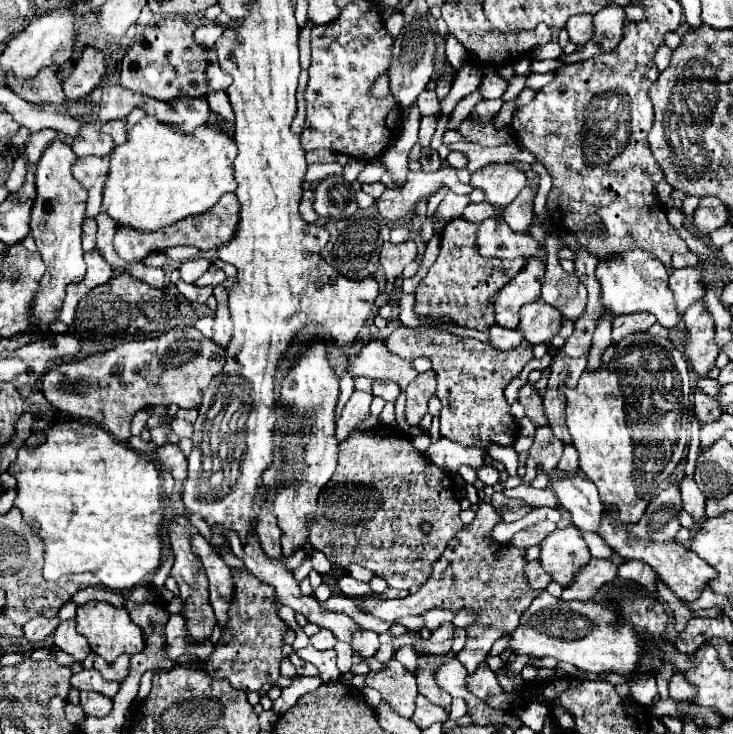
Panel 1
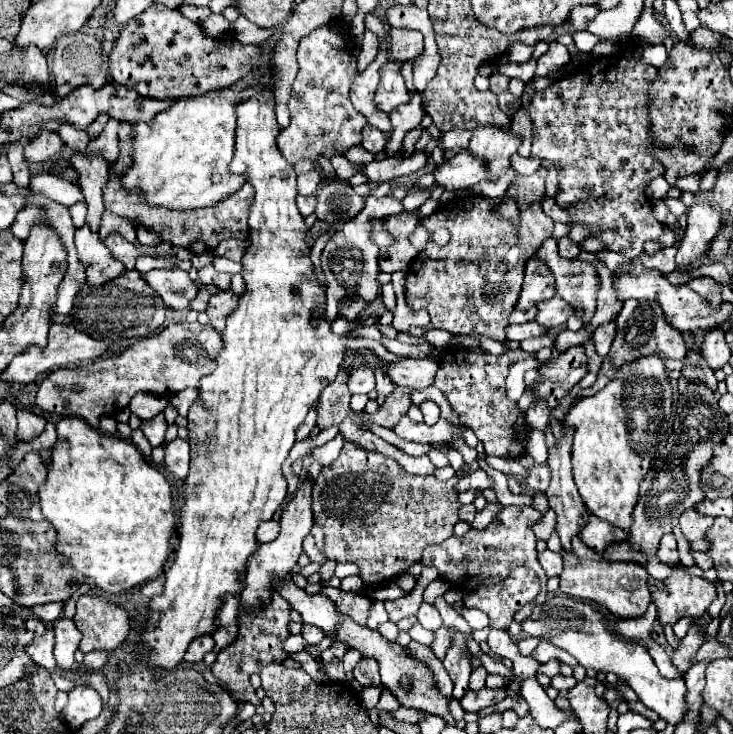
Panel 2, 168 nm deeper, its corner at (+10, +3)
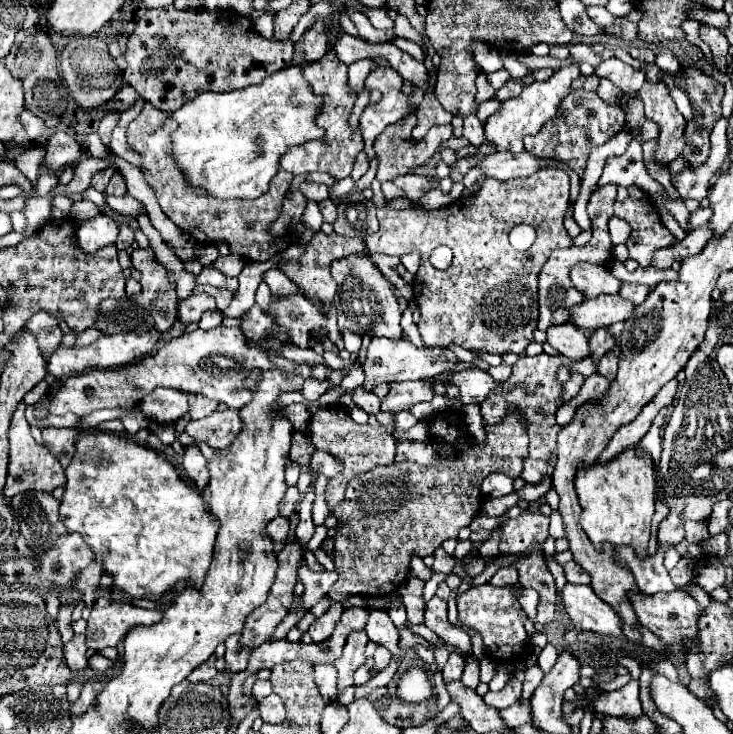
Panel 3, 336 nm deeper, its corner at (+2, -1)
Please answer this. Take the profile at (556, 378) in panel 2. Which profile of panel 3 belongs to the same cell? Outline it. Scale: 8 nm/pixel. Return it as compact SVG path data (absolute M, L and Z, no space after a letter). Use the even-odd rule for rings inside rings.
M598 328L592 336L590 336L590 344L592 344L592 356L588 356L594 364L598 364L600 356L604 356L604 352L608 352L616 340L610 336L608 328Z

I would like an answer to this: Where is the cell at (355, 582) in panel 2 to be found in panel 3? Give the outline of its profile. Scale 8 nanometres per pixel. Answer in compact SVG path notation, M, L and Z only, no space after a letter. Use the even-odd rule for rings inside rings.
M342 600L340 604L332 604L330 610L328 610L324 616L316 618L316 622L310 626L308 634L312 636L312 640L314 640L316 644L318 644L318 642L324 642L328 636L332 636L334 626L336 626L336 622L340 620L340 616L342 616L342 612L344 612L344 602L346 602L346 600Z

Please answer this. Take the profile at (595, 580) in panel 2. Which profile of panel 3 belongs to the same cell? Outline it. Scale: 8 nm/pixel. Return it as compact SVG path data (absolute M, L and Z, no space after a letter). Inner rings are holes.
M638 590L638 592L630 592L630 600L632 600L638 622L642 626L646 626L650 632L654 632L658 638L662 638L668 646L682 642L682 638L696 636L696 632L698 632L696 624L698 624L698 616L700 616L702 608L690 594L686 594L682 590L672 590L672 592L658 592L656 596L644 596Z

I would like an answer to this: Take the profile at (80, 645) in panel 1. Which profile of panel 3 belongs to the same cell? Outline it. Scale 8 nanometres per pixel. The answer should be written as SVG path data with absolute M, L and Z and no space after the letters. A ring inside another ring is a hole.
M74 634L74 638L64 646L64 658L72 672L80 672L80 670L88 668L86 636L84 634Z

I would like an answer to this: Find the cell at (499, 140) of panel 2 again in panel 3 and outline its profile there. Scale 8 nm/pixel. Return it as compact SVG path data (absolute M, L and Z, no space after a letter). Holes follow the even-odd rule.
M570 64L566 68L556 70L554 76L546 82L532 82L530 86L524 86L524 90L516 98L510 98L510 100L502 102L500 110L486 120L486 124L484 124L486 140L492 142L496 150L508 150L512 154L524 152L524 142L522 142L524 136L526 134L538 134L542 124L546 120L550 120L552 116L556 116L560 100L570 92L570 84L578 74L580 74L578 66Z

